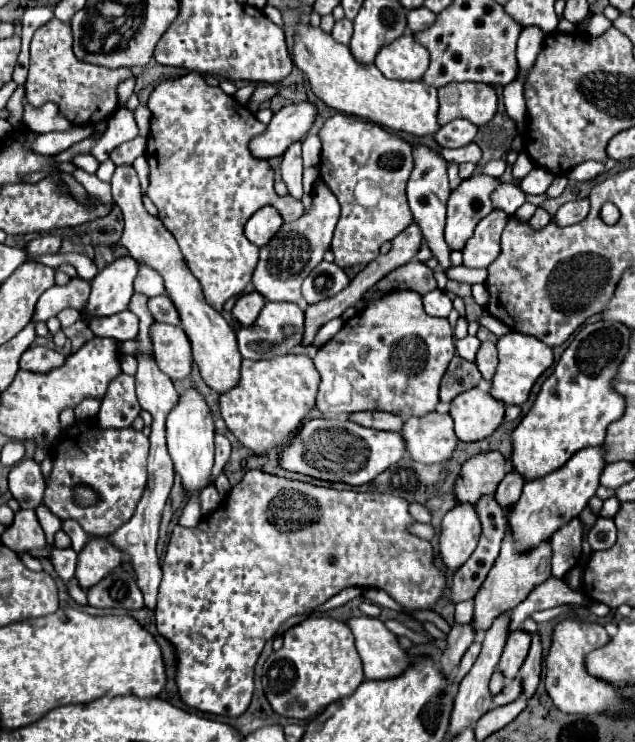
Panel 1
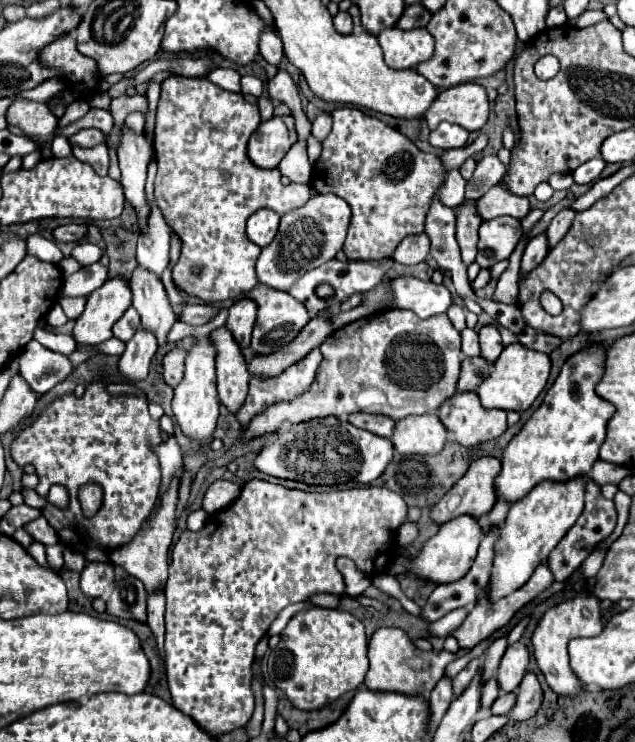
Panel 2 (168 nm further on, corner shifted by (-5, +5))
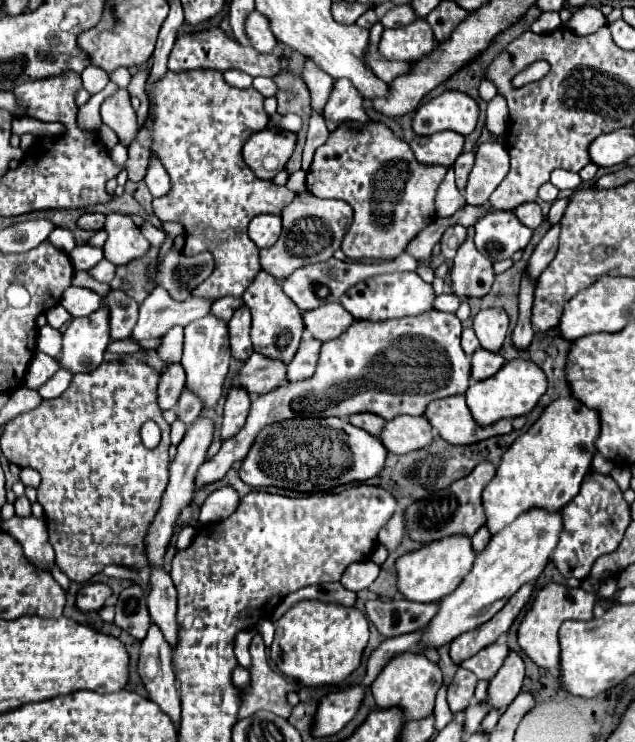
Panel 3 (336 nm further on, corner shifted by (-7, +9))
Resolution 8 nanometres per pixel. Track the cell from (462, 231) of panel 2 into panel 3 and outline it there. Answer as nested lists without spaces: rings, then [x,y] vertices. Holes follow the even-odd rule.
[[[473,228],[467,230],[465,244],[457,250],[451,270],[451,290],[457,296],[485,296],[493,284],[493,264],[481,256],[473,244]]]

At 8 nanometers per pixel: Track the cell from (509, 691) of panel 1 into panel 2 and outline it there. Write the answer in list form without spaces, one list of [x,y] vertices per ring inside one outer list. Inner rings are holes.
[[[511,692],[511,694],[501,694],[501,696],[495,700],[495,704],[491,706],[491,712],[493,712],[495,716],[507,714],[507,712],[513,708],[513,704],[515,704],[515,692]]]

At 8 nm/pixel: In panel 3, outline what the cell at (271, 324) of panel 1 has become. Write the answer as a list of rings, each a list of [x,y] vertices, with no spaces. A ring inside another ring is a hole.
[[[263,270],[255,276],[253,284],[245,290],[245,294],[241,298],[253,314],[253,328],[251,328],[253,348],[269,358],[277,358],[277,360],[283,360],[289,364],[289,360],[295,356],[295,352],[299,348],[301,334],[305,328],[305,324],[301,320],[301,310],[293,304],[293,300],[289,300],[285,296],[281,284]]]

